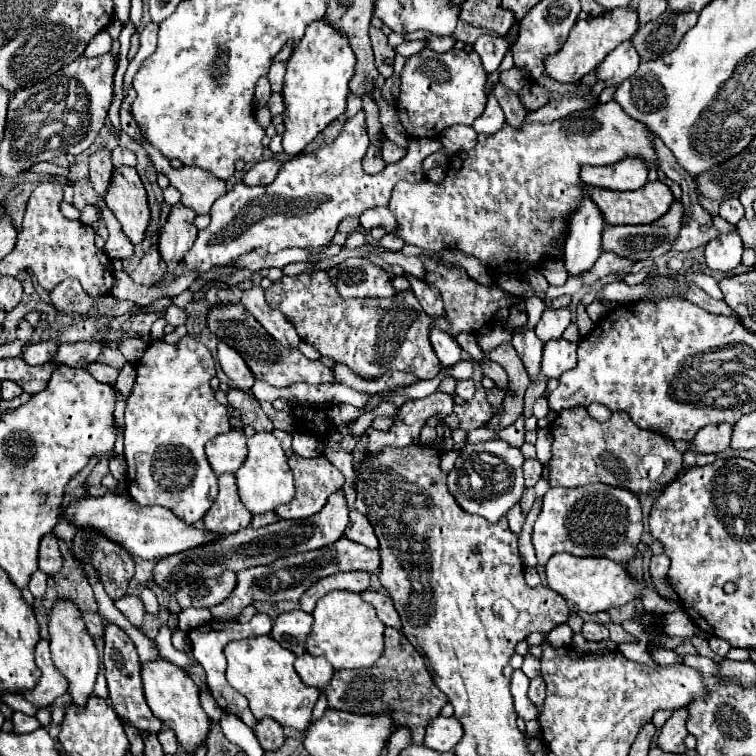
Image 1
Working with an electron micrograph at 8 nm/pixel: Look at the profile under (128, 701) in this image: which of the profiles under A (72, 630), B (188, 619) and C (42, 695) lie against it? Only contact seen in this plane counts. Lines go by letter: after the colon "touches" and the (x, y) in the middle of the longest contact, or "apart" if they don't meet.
A: touches (100, 658)
B: apart
C: apart

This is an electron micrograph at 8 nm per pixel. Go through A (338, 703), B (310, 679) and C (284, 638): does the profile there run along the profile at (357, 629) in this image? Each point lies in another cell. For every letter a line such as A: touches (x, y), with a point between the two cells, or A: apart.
A: touches (372, 664)
B: touches (322, 657)
C: touches (308, 632)

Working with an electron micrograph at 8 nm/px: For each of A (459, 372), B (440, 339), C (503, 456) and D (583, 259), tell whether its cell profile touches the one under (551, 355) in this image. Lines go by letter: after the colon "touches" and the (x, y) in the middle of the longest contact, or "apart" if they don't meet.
A: apart
B: apart
C: apart
D: apart

